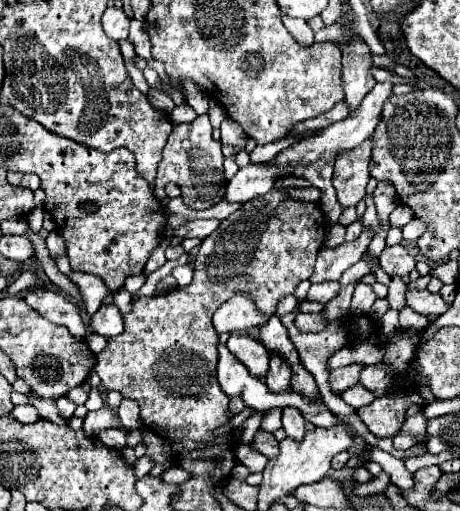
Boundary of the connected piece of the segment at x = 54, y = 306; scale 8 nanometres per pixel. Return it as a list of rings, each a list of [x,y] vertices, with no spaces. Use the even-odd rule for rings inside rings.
[[[31,289],[25,293],[23,301],[33,307],[37,313],[41,313],[45,319],[57,325],[65,325],[71,335],[77,339],[85,339],[85,325],[81,321],[79,309],[73,301],[69,301],[65,295],[57,291],[45,291],[45,289]]]

